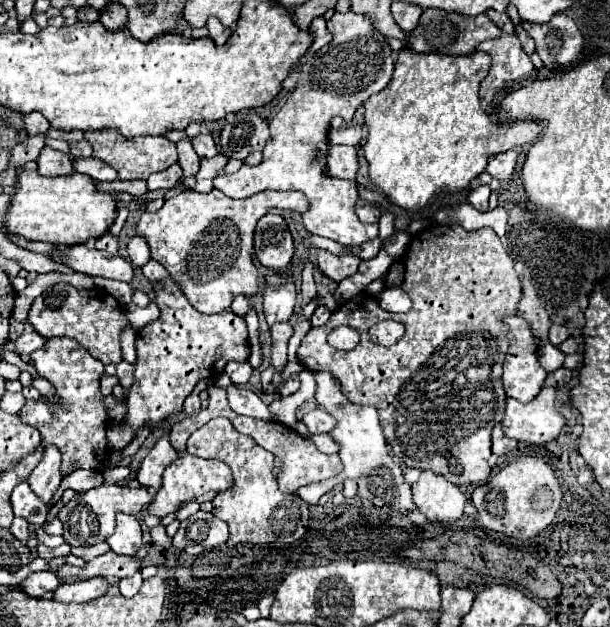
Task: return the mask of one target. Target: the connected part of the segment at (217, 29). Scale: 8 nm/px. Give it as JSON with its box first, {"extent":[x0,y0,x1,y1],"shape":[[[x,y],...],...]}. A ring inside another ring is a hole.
{"extent":[207,18,231,46],"shape":[[[209,18],[207,28],[209,28],[209,38],[215,42],[215,46],[223,46],[231,36],[231,28],[225,28],[217,18]]]}

